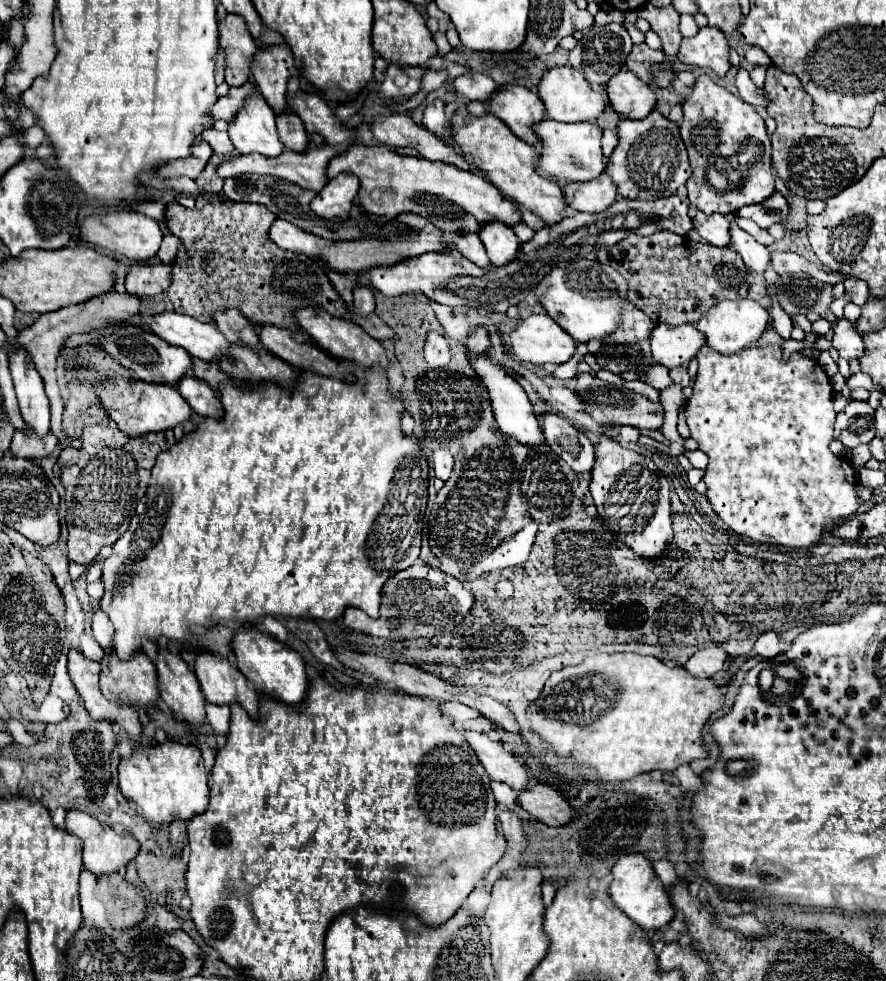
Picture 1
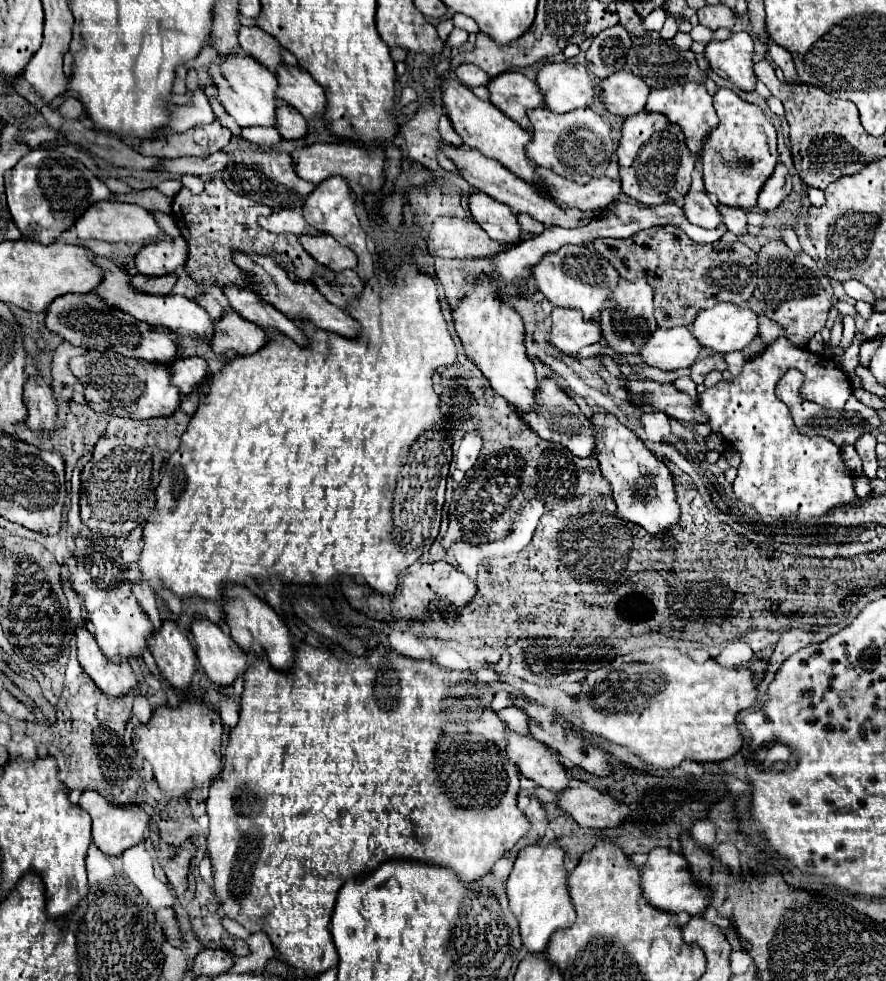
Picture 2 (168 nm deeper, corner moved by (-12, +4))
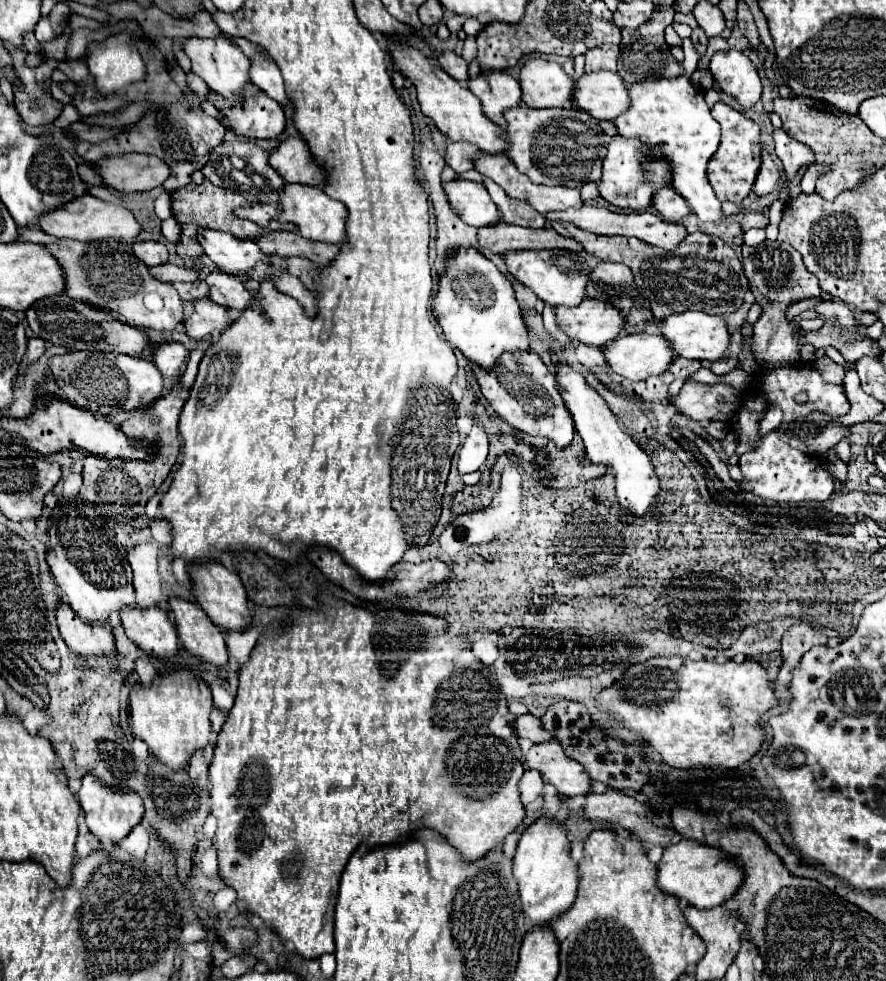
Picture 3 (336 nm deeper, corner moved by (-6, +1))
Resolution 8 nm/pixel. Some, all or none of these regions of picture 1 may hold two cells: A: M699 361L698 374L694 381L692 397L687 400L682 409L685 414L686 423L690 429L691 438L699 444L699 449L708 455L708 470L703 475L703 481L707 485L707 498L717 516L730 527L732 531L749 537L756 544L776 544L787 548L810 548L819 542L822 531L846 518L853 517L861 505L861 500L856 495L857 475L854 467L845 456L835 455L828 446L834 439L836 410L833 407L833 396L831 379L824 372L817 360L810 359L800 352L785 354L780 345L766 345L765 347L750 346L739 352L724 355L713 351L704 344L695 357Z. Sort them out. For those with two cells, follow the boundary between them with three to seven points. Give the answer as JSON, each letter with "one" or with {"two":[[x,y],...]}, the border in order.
{"A":"one"}

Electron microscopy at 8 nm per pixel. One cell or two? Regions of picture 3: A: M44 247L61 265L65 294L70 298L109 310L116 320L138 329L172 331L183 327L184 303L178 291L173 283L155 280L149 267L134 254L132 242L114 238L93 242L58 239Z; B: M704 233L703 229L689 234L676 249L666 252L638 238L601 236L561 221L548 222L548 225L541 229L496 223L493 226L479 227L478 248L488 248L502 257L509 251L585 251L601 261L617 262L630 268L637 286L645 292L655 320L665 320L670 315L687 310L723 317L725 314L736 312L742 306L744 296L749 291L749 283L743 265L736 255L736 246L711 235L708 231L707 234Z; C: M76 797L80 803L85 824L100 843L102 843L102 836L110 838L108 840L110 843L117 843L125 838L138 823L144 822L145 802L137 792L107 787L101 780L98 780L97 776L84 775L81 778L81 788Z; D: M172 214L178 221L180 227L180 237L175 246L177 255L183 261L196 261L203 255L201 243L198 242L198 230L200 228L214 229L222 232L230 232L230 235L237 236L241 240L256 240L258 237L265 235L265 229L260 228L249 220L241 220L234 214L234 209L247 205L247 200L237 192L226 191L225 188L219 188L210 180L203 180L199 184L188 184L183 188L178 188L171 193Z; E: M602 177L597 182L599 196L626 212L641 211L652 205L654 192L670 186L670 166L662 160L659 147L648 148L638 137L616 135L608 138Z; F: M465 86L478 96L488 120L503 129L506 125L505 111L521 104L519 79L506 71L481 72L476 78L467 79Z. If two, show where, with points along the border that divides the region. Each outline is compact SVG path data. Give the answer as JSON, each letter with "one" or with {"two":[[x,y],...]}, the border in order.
{"A":"one","B":{"two":[[548,224],[559,233],[575,239],[582,246],[583,250]]},"C":"one","D":"one","E":"one","F":"one"}

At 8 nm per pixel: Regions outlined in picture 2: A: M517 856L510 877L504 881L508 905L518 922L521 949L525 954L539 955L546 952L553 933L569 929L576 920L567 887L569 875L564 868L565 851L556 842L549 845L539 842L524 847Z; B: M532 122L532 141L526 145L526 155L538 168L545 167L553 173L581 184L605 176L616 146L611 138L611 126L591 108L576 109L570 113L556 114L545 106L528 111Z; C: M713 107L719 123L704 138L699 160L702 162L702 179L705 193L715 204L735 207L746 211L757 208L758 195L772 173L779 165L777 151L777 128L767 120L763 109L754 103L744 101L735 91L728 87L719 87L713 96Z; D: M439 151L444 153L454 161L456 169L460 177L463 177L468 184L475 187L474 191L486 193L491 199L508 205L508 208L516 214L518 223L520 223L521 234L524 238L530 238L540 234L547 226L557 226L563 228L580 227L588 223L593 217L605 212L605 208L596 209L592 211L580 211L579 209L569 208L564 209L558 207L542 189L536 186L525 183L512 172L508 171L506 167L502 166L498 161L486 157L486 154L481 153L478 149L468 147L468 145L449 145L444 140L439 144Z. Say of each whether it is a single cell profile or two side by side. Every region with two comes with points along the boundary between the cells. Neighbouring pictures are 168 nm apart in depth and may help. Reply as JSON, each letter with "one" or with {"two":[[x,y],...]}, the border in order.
{"A":"one","B":"one","C":"one","D":{"two":[[517,216],[520,213],[525,213],[546,226]]}}

